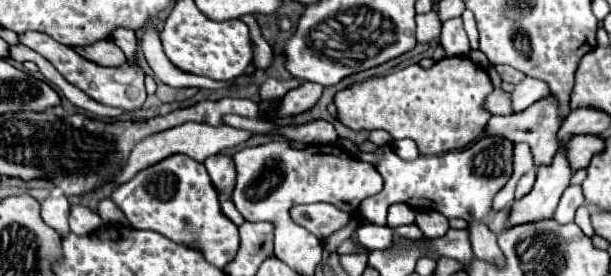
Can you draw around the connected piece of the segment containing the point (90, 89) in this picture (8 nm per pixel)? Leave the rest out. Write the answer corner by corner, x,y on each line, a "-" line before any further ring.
115,28
113,34
111,34
113,42
121,48
126,55
126,62
123,66
117,66
117,68
105,68
105,66
99,66
99,64
93,64
85,58
81,58
77,52
73,52
69,46
63,46
63,44
57,44
51,36
45,36
43,32
25,32
21,34
19,42
35,52
39,52
43,58
47,58
55,68
57,72
73,86
77,86
79,90
83,90
89,98
93,98
95,102
99,104
105,104
105,106
115,106
115,108
123,108
123,110
139,110
147,98
145,94
145,72
143,68
140,68
135,64
137,53
137,36
135,30
131,28

